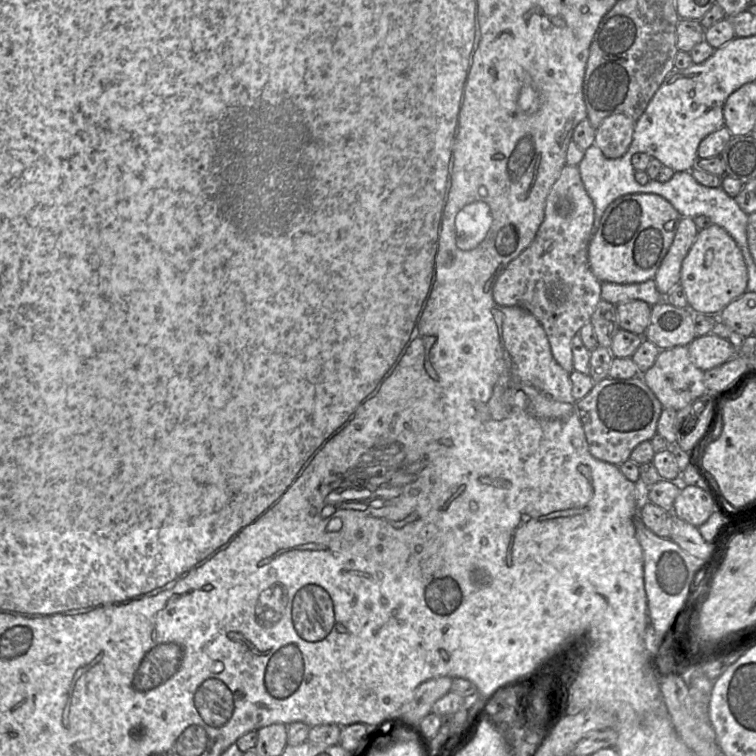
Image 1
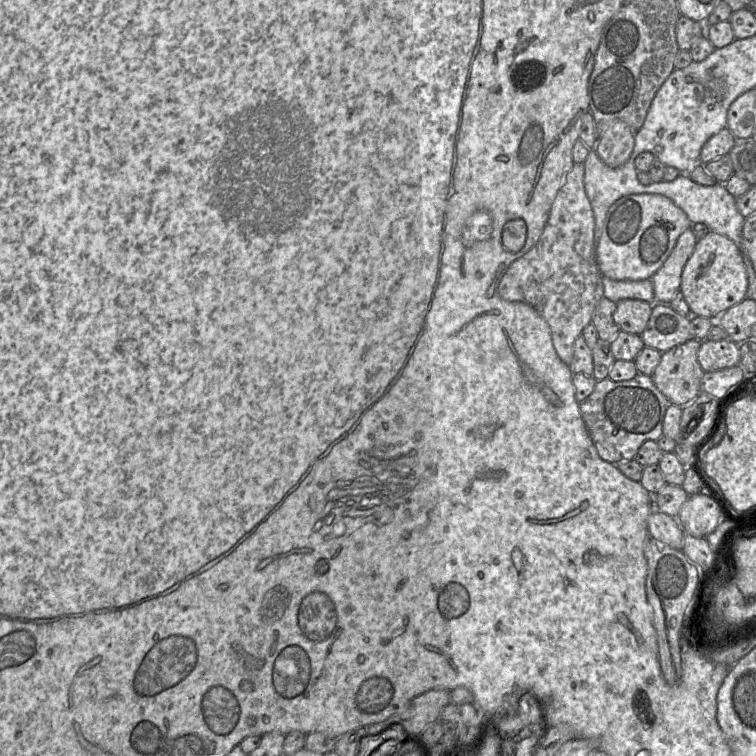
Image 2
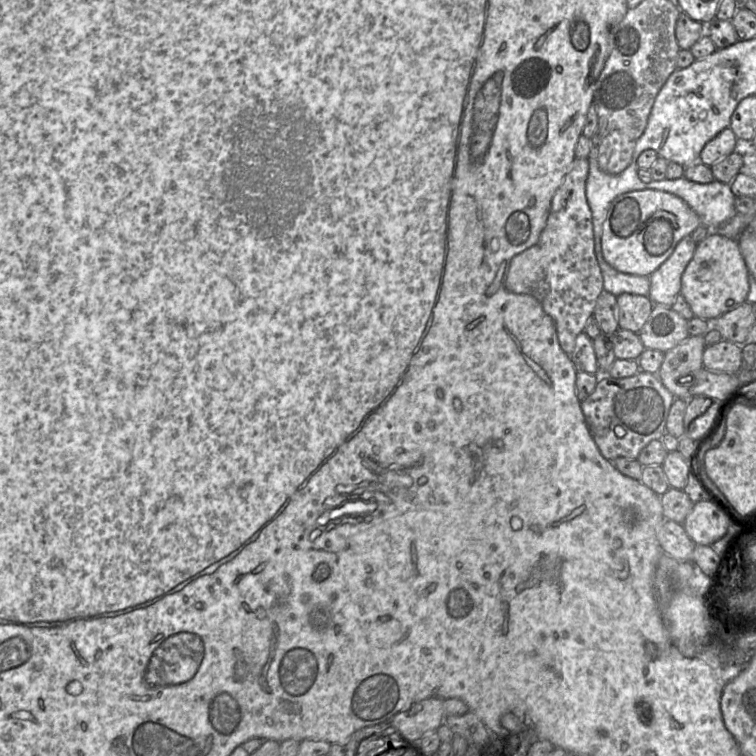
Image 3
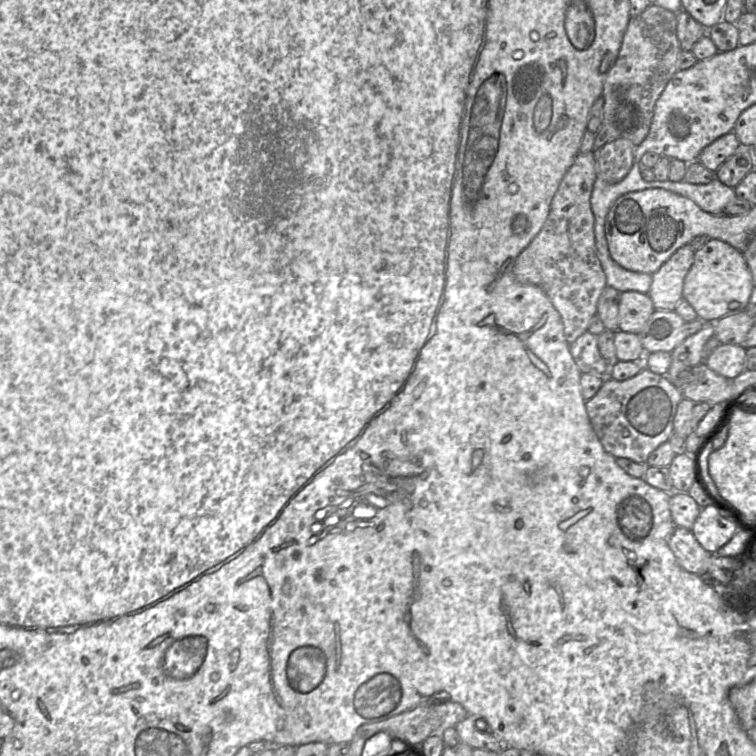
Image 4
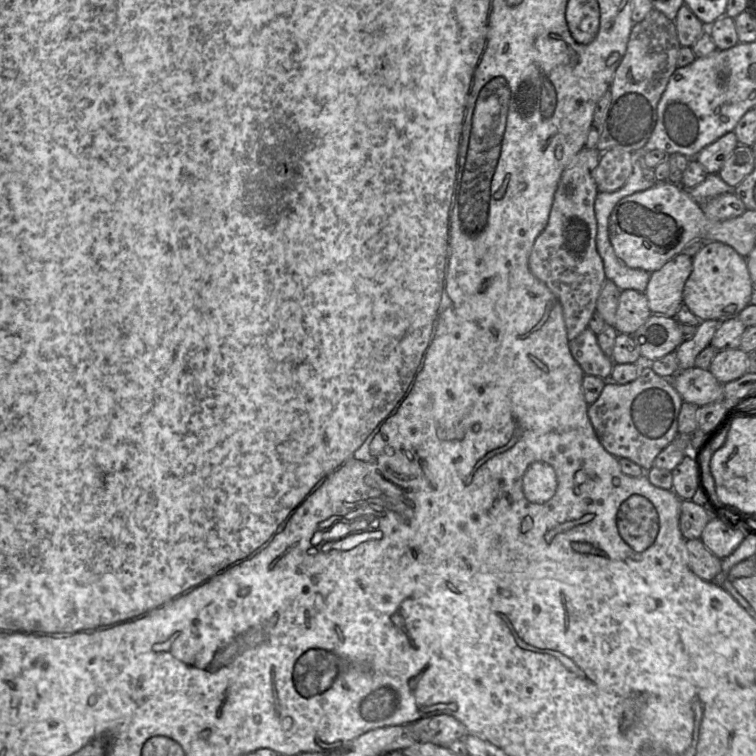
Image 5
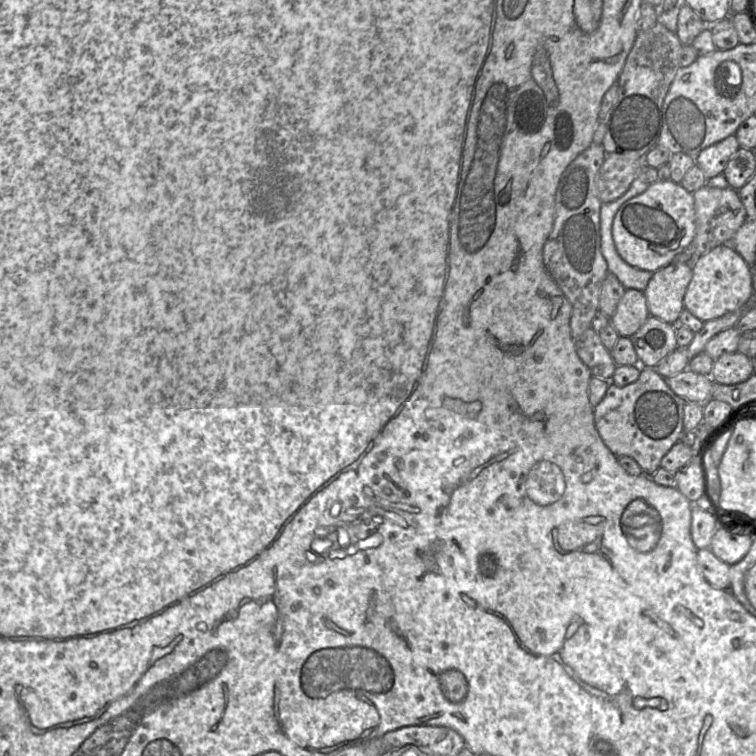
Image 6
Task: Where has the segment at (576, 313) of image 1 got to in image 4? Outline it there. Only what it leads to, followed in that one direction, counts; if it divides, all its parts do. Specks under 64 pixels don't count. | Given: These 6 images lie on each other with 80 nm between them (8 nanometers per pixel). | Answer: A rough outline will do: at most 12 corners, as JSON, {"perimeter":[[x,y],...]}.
{"perimeter":[[596,152],[579,153],[544,226],[514,263],[568,344],[606,284],[590,198]]}

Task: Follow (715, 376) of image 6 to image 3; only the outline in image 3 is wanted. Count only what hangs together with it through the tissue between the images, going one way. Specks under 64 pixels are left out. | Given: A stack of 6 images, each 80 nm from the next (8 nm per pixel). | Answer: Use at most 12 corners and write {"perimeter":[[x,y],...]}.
{"perimeter":[[721,340],[703,351],[703,366],[738,374],[742,345]]}

